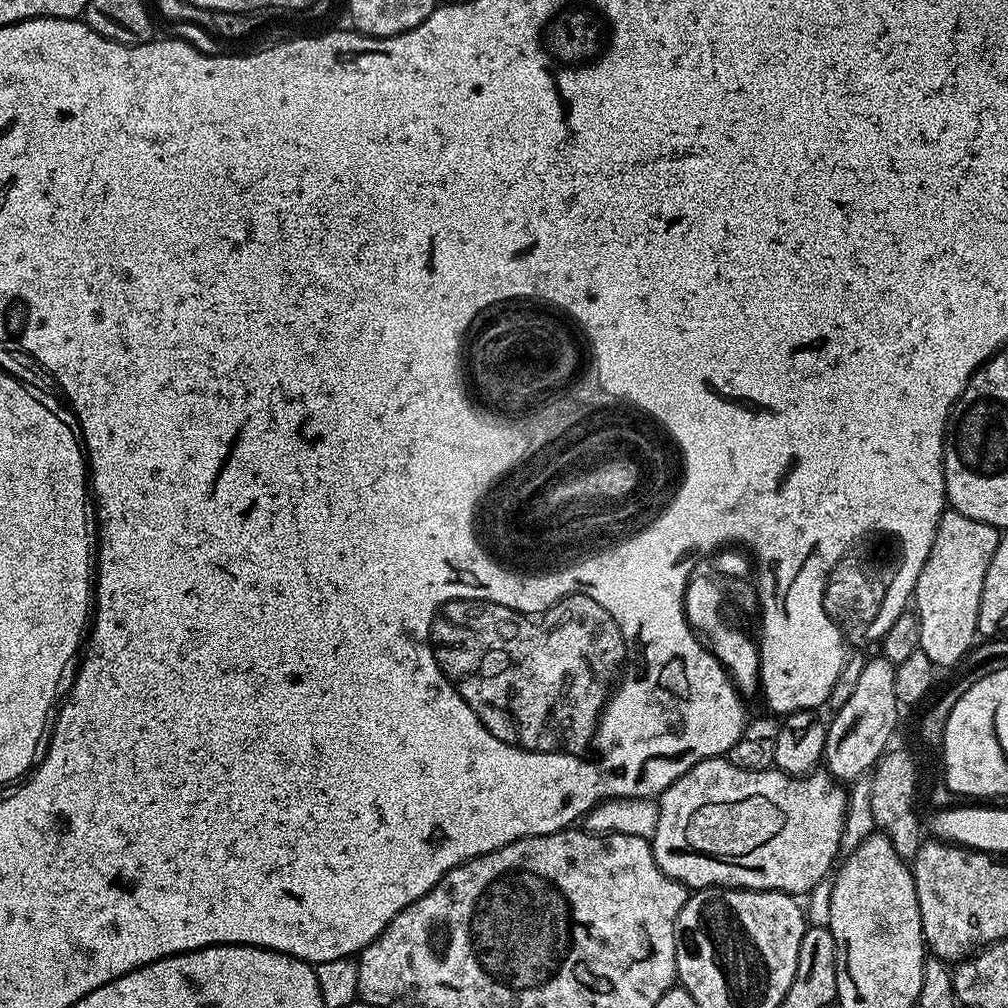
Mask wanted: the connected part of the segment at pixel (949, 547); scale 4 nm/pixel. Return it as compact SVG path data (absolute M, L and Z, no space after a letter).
M955 510L945 511L944 517L938 522L934 546L930 546L926 566L922 566L922 574L918 574L914 593L914 611L920 620L920 651L930 658L933 666L940 667L941 664L948 668L958 663L967 654L972 639L977 639L976 623L978 602L982 598L982 582L986 582L986 570L990 566L990 558L994 558L994 550L998 550L1000 537L1001 533L994 526L966 518L966 514Z

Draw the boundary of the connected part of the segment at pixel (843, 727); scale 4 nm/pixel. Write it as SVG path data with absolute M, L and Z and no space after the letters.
M876 654L873 660L865 659L854 694L850 694L846 706L835 709L833 716L836 717L828 724L822 764L828 775L837 781L853 782L871 773L876 761L889 747L888 739L896 728L898 711L894 694L895 673L896 665L890 663L882 654Z

